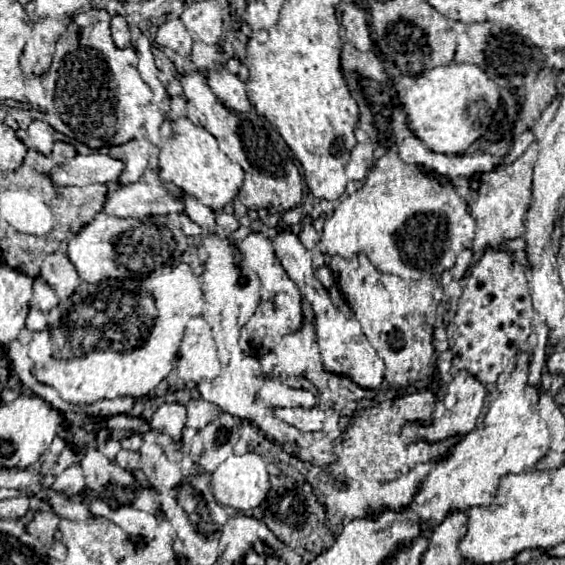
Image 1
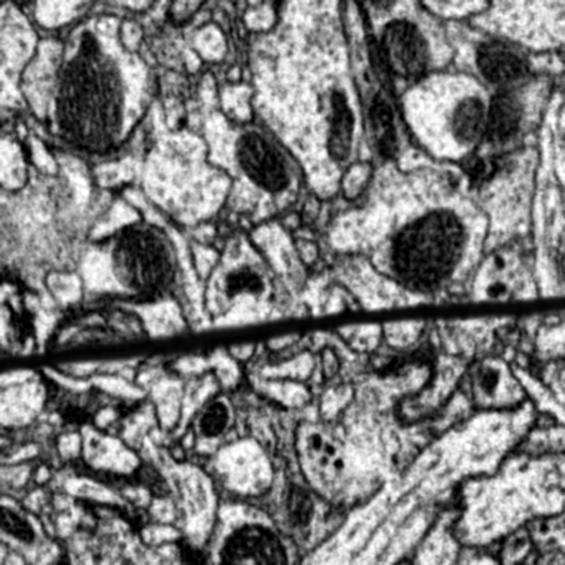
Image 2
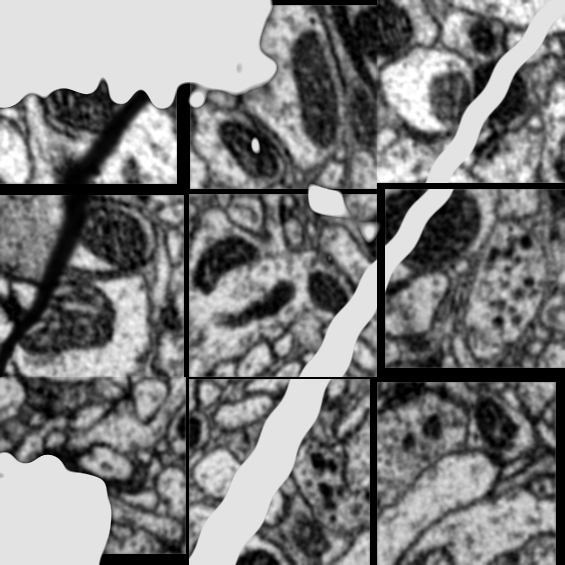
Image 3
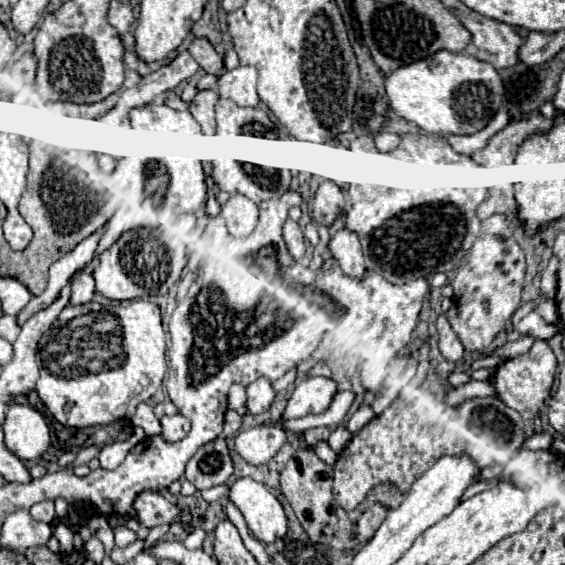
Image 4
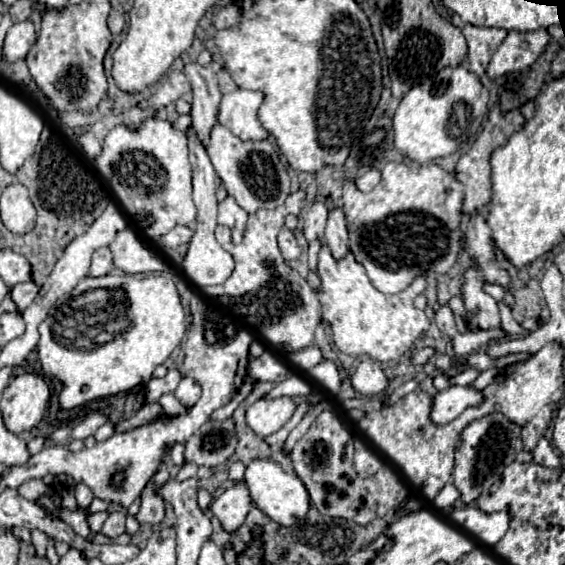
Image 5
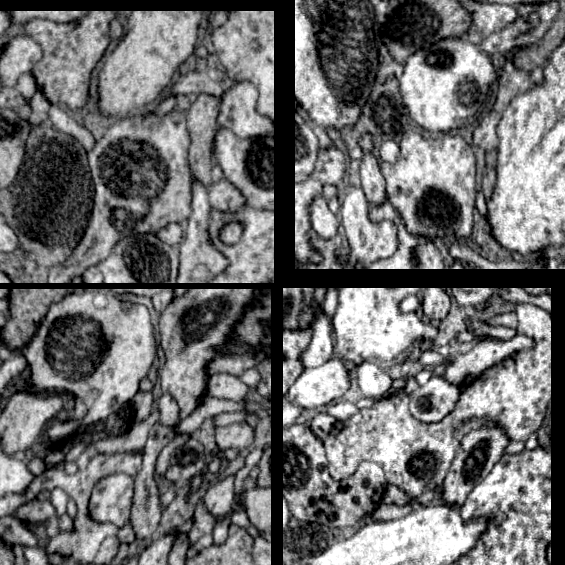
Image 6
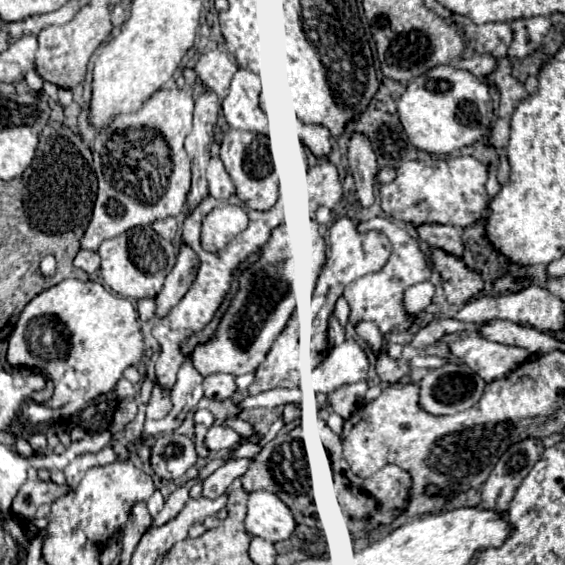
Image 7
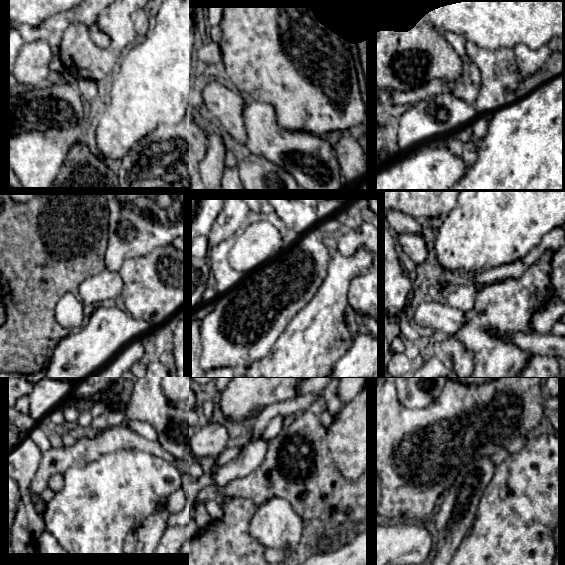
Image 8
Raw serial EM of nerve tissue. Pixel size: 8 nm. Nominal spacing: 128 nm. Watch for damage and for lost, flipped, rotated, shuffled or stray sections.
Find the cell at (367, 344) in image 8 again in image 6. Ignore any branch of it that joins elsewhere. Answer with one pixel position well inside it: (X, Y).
(318, 388)

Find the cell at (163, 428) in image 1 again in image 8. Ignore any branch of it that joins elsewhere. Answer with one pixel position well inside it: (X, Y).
(177, 383)

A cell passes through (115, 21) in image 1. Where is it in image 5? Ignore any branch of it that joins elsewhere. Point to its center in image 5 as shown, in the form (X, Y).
(116, 19)

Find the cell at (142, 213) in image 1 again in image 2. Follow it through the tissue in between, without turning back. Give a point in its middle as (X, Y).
(121, 216)

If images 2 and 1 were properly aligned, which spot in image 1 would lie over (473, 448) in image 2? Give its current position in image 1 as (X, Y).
(474, 468)

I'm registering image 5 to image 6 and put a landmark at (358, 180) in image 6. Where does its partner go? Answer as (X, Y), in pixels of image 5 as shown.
(321, 215)

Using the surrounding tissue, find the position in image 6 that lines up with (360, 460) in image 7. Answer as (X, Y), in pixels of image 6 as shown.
(341, 462)

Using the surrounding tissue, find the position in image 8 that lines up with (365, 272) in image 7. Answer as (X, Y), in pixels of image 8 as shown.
(364, 276)

